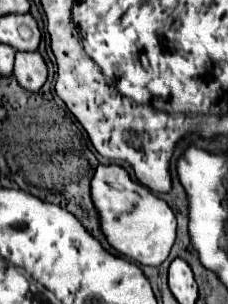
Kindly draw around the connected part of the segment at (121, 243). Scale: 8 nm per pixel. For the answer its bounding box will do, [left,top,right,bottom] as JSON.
[91,166,175,268]

